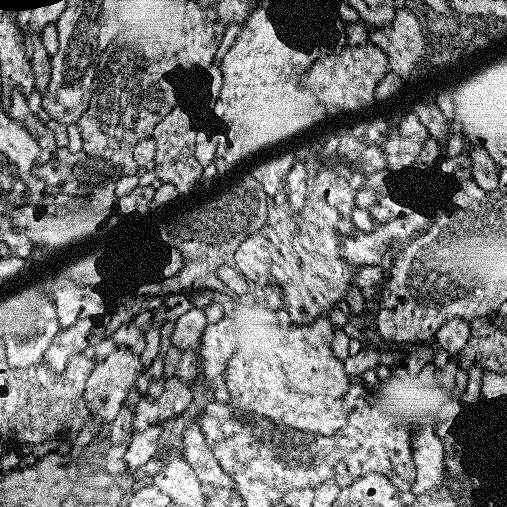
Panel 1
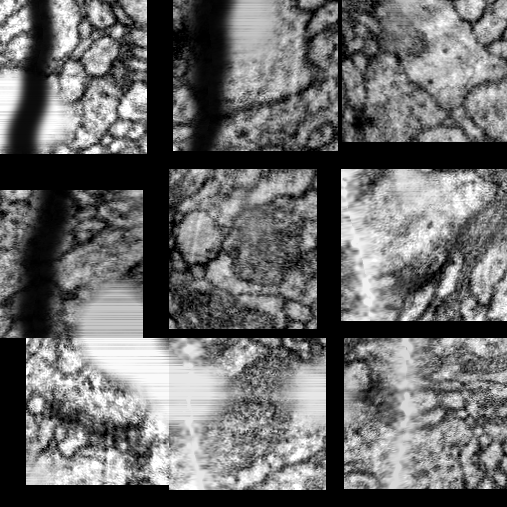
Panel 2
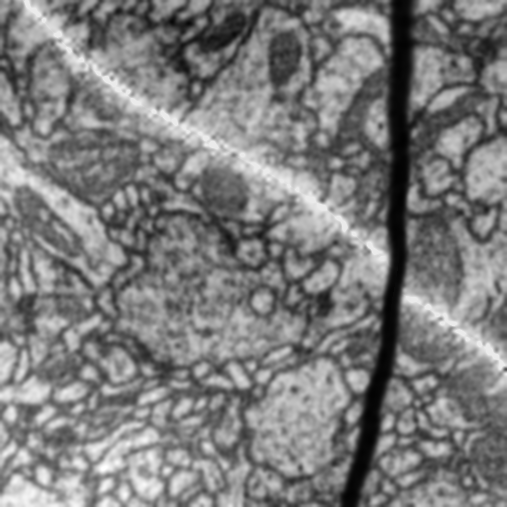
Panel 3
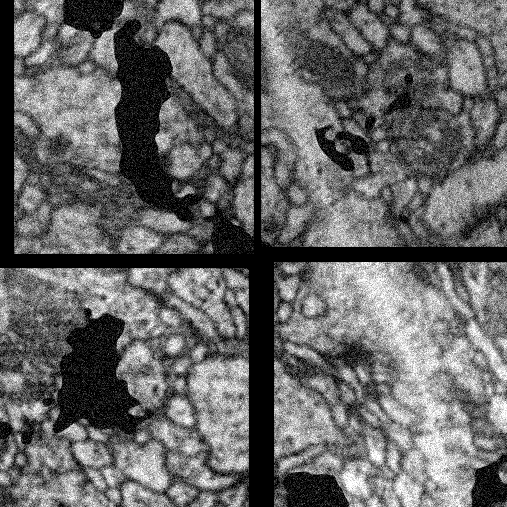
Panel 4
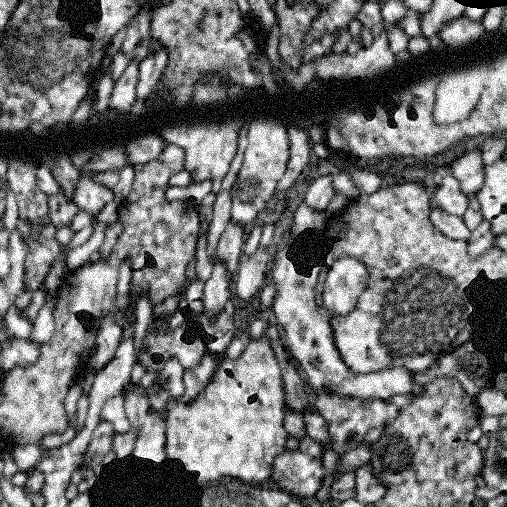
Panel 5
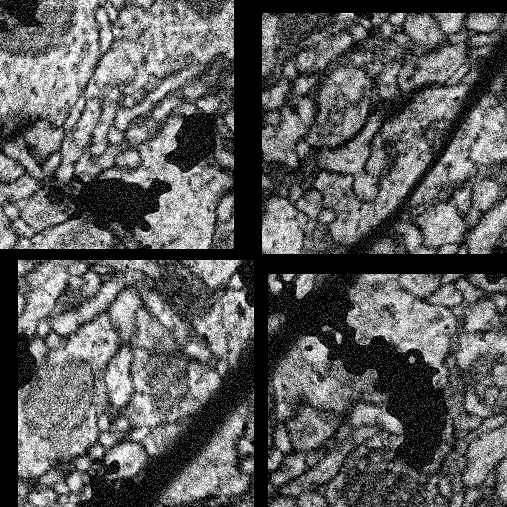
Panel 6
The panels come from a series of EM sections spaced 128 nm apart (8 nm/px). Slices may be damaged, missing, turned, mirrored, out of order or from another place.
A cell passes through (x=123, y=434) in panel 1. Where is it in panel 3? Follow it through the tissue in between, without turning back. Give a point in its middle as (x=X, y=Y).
(x=161, y=410)

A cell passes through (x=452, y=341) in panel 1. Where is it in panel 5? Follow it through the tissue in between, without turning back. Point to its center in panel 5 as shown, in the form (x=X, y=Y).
(x=308, y=334)

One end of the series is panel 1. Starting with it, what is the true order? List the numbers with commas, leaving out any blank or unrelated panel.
1, 2, 3, 4, 5, 6

